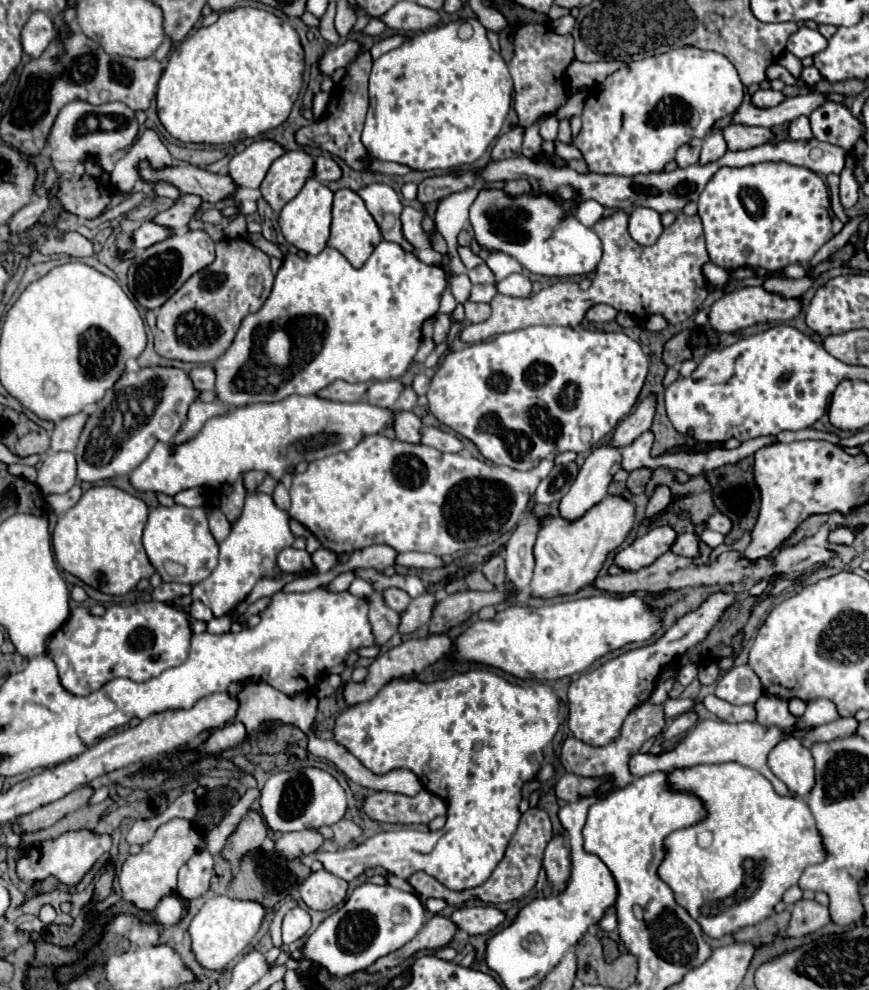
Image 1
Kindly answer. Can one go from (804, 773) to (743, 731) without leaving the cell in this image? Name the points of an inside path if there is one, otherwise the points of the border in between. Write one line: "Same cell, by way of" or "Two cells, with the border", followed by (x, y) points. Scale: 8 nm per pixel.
Two cells, with the border (788, 735), (783, 740), (777, 741), (776, 746), (770, 750), (768, 754), (768, 768), (772, 770), (774, 776), (777, 776), (788, 786), (790, 791)

